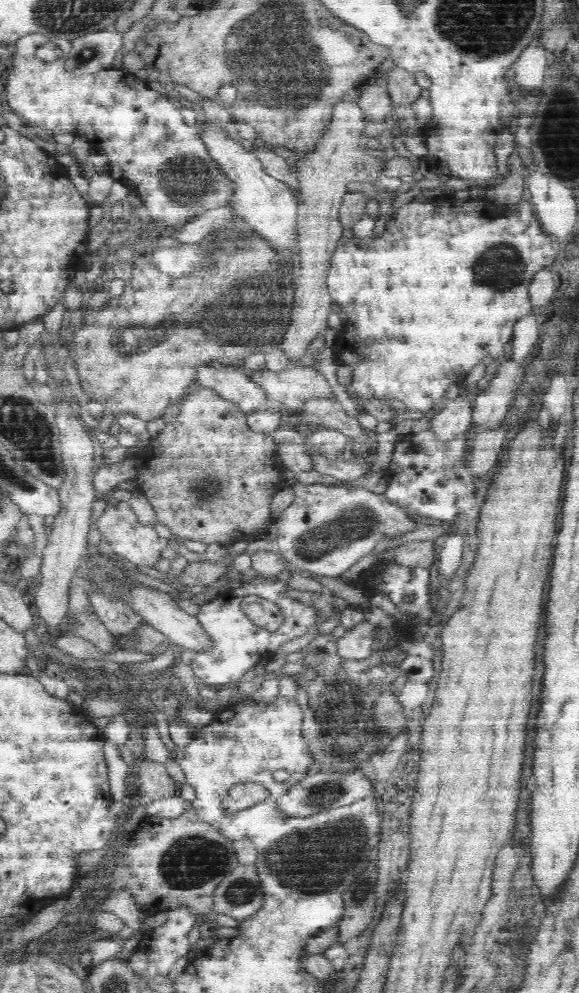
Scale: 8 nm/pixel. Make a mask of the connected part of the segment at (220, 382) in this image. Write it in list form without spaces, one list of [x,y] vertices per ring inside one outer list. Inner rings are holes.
[[[202,364],[196,368],[196,381],[236,403],[246,414],[268,402],[264,391],[251,382],[244,372],[234,367],[223,365],[214,368],[210,364]]]

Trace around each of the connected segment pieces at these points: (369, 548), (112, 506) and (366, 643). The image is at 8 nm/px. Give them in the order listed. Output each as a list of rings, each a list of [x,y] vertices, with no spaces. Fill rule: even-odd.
[[[294,483],[293,502],[285,508],[275,520],[277,526],[277,543],[279,552],[295,569],[310,571],[318,575],[338,577],[360,558],[369,553],[379,551],[380,544],[390,544],[396,536],[402,536],[406,532],[418,530],[428,526],[426,522],[418,522],[408,515],[398,505],[392,504],[382,494],[369,492],[364,488],[340,486],[340,484],[308,484]]]
[[[110,501],[96,524],[109,550],[122,556],[133,568],[154,568],[162,560],[162,550],[170,547],[170,539],[158,536],[154,527],[138,520],[128,501]]]
[[[367,620],[346,631],[343,638],[336,641],[337,653],[346,661],[365,661],[373,655],[370,645],[375,633]]]

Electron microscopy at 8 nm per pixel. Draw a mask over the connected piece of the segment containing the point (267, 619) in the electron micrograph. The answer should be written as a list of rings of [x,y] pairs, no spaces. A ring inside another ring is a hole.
[[[255,594],[245,596],[240,602],[240,607],[248,620],[266,630],[276,630],[284,621],[281,610],[274,602]]]

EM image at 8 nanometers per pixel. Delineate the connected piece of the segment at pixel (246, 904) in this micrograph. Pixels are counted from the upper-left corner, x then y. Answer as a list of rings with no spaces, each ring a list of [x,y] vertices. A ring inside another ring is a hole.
[[[238,865],[224,876],[212,896],[212,910],[217,914],[227,914],[235,920],[253,915],[263,899],[256,869]]]

